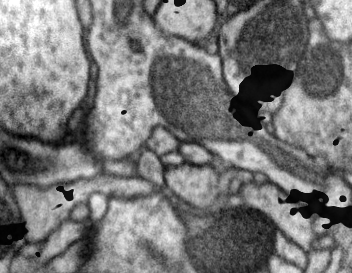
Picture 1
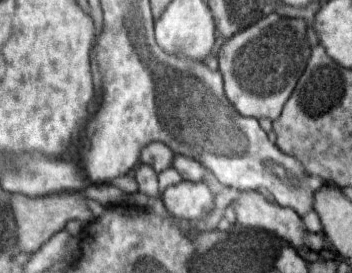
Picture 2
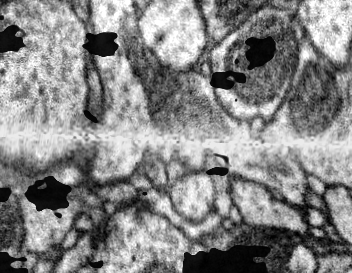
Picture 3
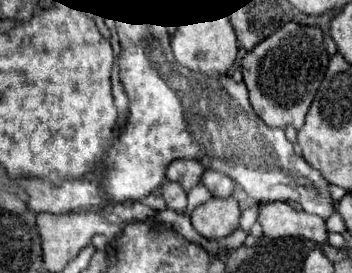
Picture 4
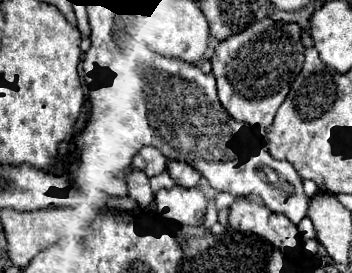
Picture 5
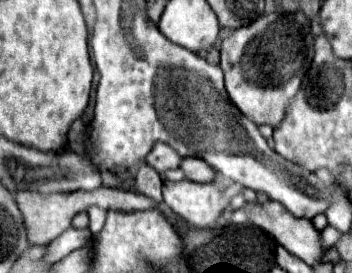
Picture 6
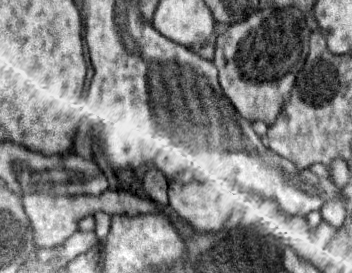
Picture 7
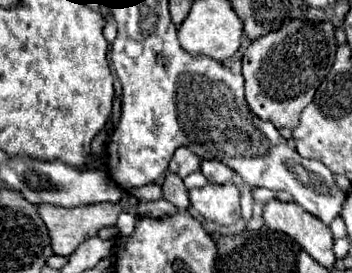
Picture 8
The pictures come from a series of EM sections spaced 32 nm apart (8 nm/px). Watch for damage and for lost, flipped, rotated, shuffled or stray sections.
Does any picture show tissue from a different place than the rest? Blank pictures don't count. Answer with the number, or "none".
none

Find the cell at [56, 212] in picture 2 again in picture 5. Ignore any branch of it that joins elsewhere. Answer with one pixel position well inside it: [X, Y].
[28, 233]

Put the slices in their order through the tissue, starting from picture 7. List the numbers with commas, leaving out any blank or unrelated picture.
7, 6, 1, 8, 5, 2, 4, 3

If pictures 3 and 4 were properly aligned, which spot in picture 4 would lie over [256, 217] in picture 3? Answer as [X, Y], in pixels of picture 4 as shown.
[275, 228]

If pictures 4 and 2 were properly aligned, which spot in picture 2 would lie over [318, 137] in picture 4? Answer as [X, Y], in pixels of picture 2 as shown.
[293, 126]

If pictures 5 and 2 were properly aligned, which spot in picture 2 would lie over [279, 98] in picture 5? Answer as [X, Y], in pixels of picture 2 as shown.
[286, 92]

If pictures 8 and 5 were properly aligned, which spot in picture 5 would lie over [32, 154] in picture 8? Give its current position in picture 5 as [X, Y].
[0, 156]

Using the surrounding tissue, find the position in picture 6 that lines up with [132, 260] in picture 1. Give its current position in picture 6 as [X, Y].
[130, 272]

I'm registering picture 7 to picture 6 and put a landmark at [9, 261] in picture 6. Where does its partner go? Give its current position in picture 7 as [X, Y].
[15, 265]

